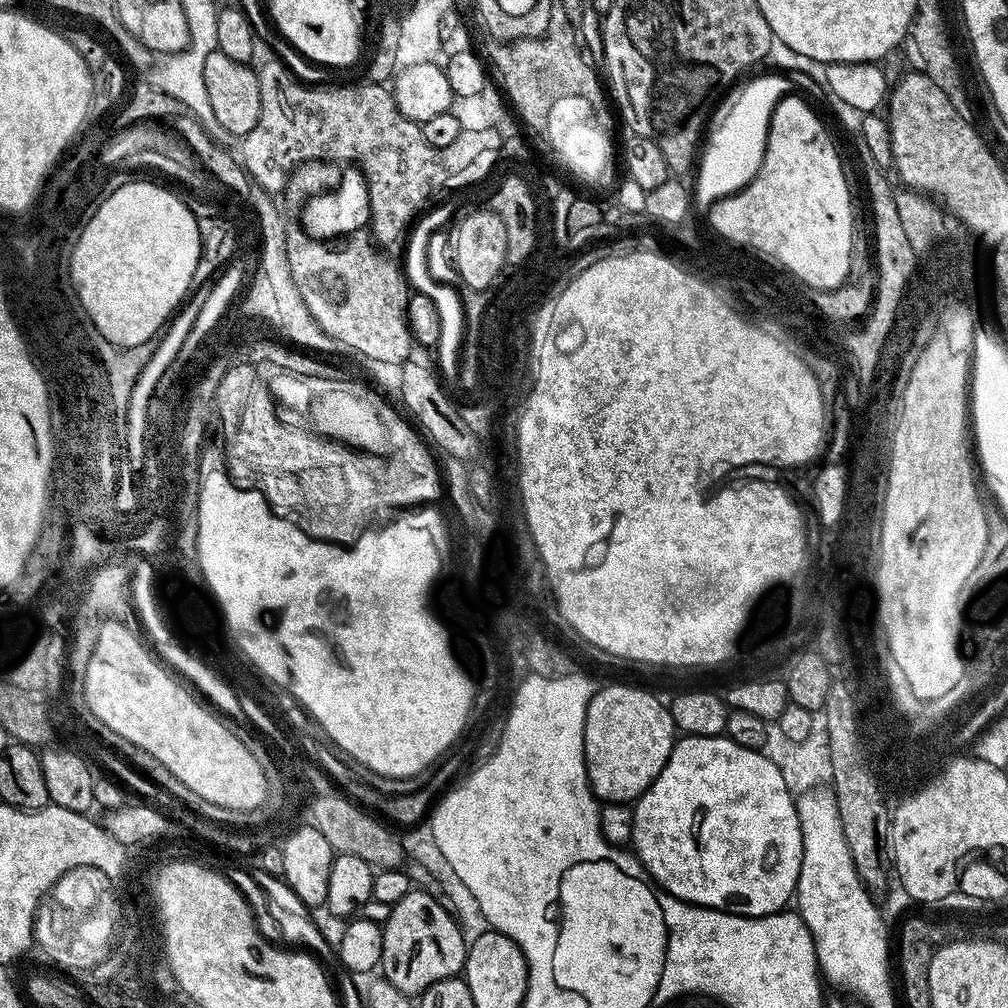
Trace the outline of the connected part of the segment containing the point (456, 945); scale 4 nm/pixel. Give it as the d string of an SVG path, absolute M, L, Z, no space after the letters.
M419 890L408 892L406 898L392 905L390 918L384 921L382 927L382 976L398 986L402 994L419 997L434 982L463 973L468 944L464 941L461 926L453 913L430 898L430 894Z

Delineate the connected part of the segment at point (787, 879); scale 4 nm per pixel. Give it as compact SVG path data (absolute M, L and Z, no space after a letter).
M681 735L672 745L672 753L658 778L632 808L633 830L631 847L634 855L644 865L644 869L652 875L653 881L671 896L695 904L698 908L717 908L720 912L733 912L736 916L773 916L775 912L787 909L793 899L796 883L800 877L802 866L802 830L796 813L796 800L792 791L782 778L782 770L766 758L763 751L738 746L738 742L727 736L686 736Z

